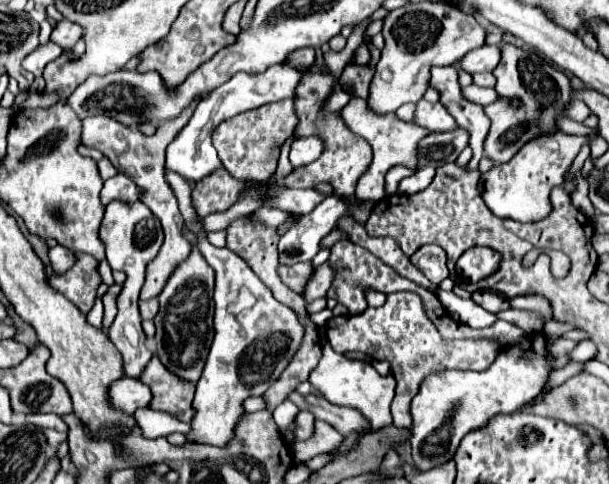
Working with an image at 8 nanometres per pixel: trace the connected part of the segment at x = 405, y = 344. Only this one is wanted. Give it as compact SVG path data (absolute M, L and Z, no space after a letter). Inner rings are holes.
M393 292L379 308L367 308L353 316L333 316L327 322L327 338L335 352L357 350L373 360L387 360L397 380L397 394L391 404L393 424L397 428L409 428L407 410L419 384L425 376L443 370L485 370L499 354L499 344L493 340L443 340L439 330L425 316L421 298L413 292Z

